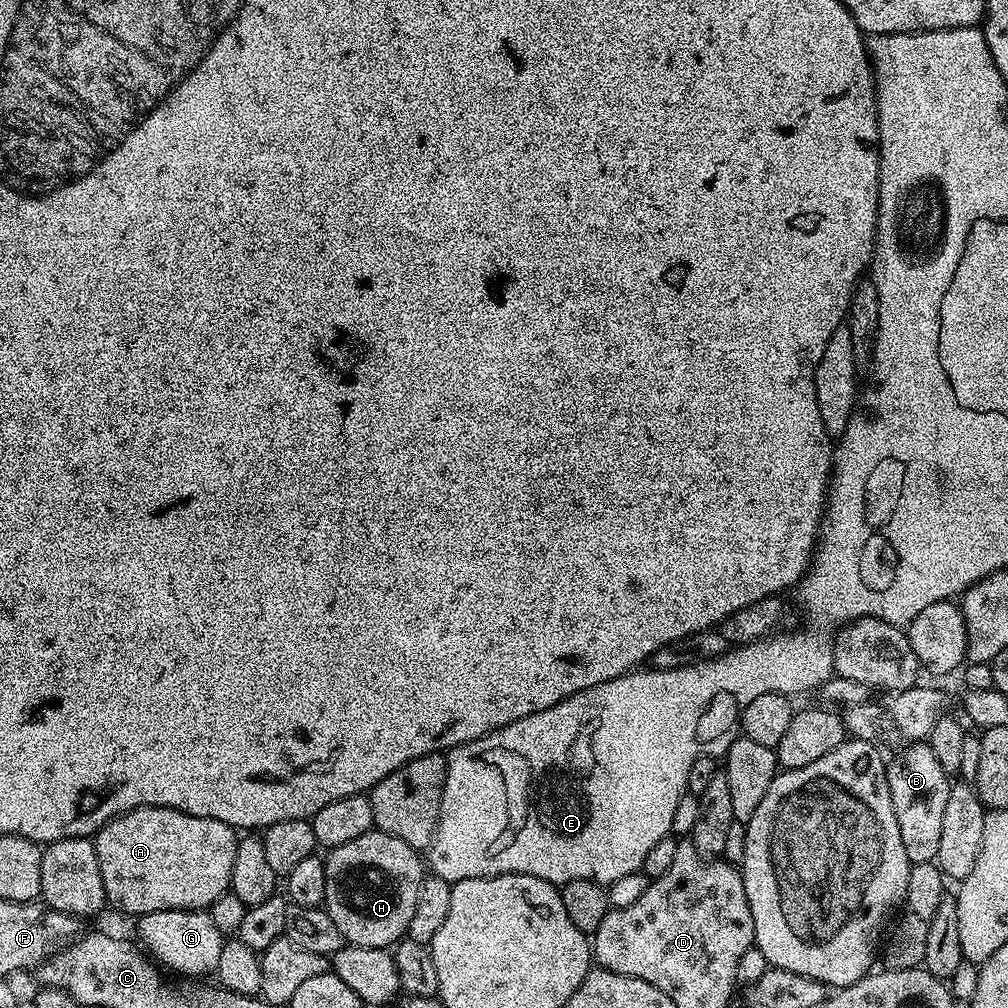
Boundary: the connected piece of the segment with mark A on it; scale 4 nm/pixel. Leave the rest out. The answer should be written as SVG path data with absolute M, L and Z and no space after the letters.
M135 808L122 813L121 816L115 816L94 837L98 870L102 870L102 886L108 895L108 904L111 907L116 907L120 912L129 912L132 918L145 916L154 910L182 910L183 908L207 910L214 902L214 898L218 898L223 892L229 891L232 871L234 870L234 850L236 849L237 839L237 829L232 828L226 822L218 822L214 818L198 818L173 808Z

